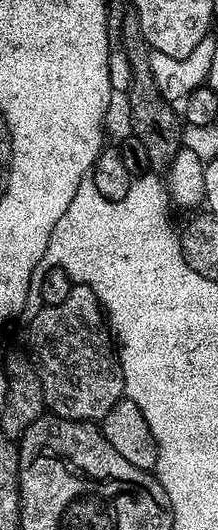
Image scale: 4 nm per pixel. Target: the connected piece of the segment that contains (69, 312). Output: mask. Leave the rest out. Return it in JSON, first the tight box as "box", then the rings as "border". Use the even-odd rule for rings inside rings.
{"box":[27,285,124,423],"border":[[[72,285],[69,296],[61,304],[39,308],[27,326],[27,342],[35,357],[44,407],[56,418],[94,423],[103,419],[109,408],[124,397],[123,369],[93,288]]]}

